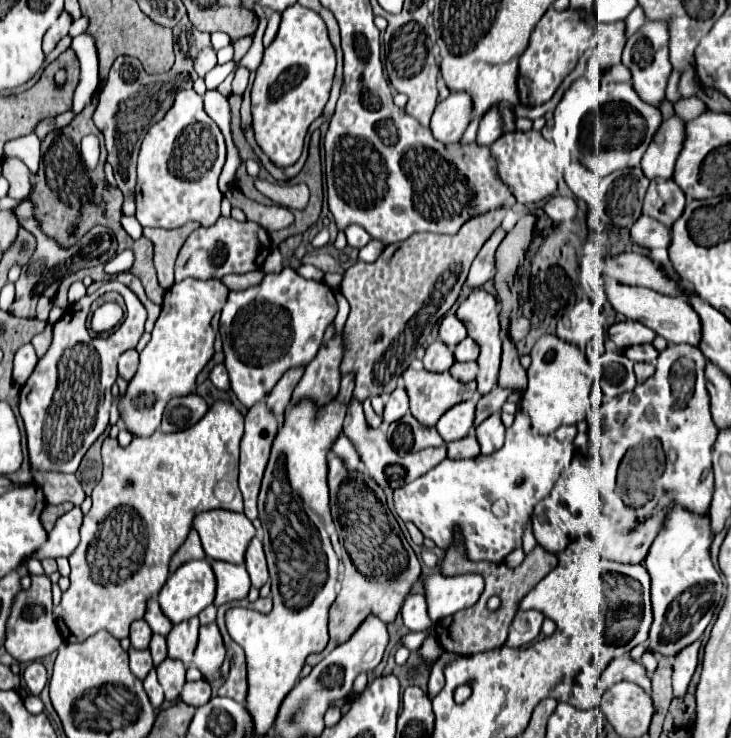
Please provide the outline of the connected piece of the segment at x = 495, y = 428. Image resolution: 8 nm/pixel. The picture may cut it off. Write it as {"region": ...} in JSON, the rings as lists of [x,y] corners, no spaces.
{"region":[[[499,414],[489,416],[487,420],[483,420],[477,426],[477,440],[481,446],[481,454],[493,454],[495,450],[499,450],[503,446],[503,438],[505,438],[505,426],[499,418]]]}

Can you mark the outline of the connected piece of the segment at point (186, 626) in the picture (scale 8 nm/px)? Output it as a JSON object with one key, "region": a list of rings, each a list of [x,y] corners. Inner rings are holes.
{"region":[[[191,618],[181,624],[175,624],[167,636],[169,658],[181,660],[189,668],[191,656],[195,654],[197,638],[199,638],[199,618]]]}

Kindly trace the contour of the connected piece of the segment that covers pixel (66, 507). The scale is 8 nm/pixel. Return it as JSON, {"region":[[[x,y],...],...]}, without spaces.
{"region":[[[65,502],[65,504],[59,504],[59,506],[51,506],[51,504],[47,504],[45,510],[41,512],[41,524],[43,524],[43,528],[49,532],[49,530],[53,528],[55,520],[57,520],[59,516],[63,516],[65,512],[69,512],[71,508],[73,508],[71,502]]]}

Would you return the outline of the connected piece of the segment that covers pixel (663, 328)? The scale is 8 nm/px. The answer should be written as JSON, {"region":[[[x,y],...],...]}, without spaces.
{"region":[[[605,282],[605,290],[609,296],[609,302],[613,304],[613,308],[619,314],[625,314],[631,320],[639,320],[641,324],[649,326],[657,336],[665,338],[669,344],[691,344],[691,346],[699,346],[699,332],[701,332],[701,324],[699,324],[699,316],[695,316],[695,310],[681,298],[671,298],[671,296],[663,296],[655,290],[649,288],[639,288],[639,286],[625,286],[619,282]]]}

